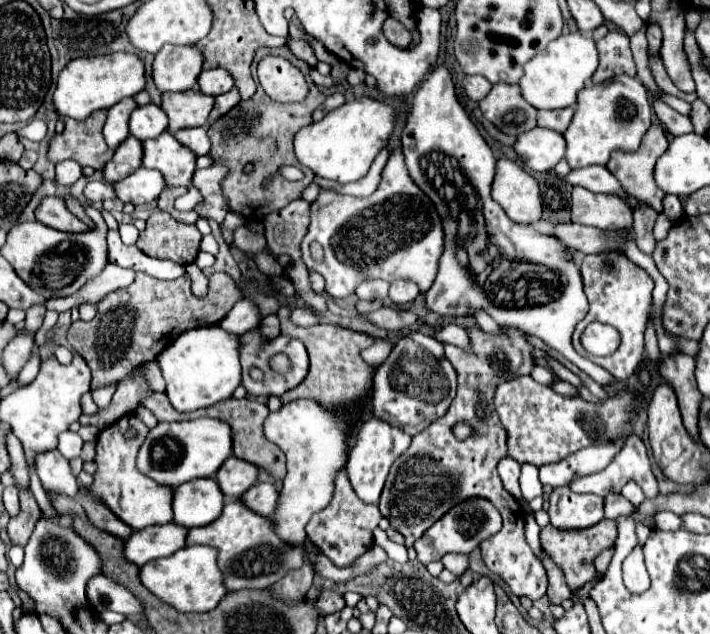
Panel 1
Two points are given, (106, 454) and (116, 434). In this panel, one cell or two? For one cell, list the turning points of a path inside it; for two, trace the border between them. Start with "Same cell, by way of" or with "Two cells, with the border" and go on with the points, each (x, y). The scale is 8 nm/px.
Same cell, by way of (114, 445)

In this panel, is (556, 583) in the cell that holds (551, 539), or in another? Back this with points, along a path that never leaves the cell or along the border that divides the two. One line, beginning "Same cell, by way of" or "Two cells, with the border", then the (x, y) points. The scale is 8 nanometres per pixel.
Two cells, with the border (543, 553), (548, 553), (552, 562), (562, 570), (566, 584), (568, 584), (572, 591)

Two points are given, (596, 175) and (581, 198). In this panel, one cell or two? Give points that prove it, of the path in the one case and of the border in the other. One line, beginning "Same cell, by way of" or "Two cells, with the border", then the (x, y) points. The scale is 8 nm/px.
Two cells, with the border (573, 187), (581, 186), (590, 190), (590, 192), (595, 193), (617, 194), (617, 197), (625, 198), (625, 201), (628, 201), (629, 205), (633, 209)

